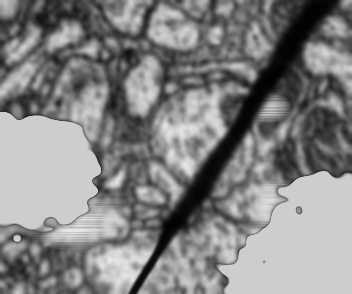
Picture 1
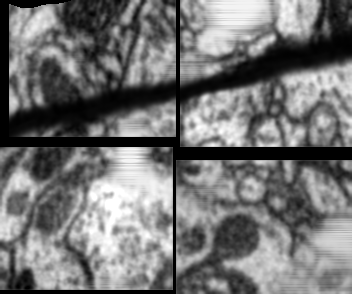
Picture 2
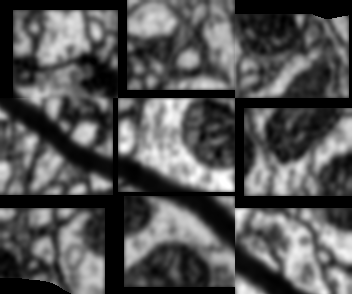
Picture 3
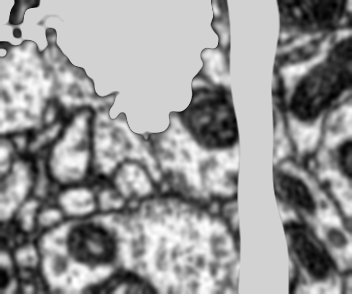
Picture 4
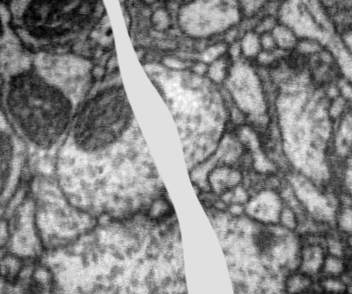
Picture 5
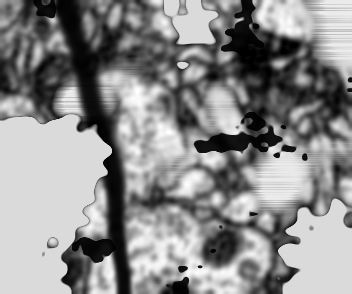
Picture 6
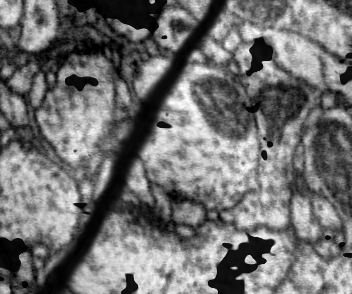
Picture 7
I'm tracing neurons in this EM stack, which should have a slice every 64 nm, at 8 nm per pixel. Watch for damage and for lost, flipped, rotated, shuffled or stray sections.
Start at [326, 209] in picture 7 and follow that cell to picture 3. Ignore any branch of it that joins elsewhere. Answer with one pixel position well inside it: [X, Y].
[343, 284]

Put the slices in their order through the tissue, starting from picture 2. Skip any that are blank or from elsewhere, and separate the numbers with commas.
2, 4, 3, 6, 5, 1, 7

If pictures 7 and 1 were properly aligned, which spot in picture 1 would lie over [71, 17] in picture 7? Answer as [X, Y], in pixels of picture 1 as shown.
[69, 17]

